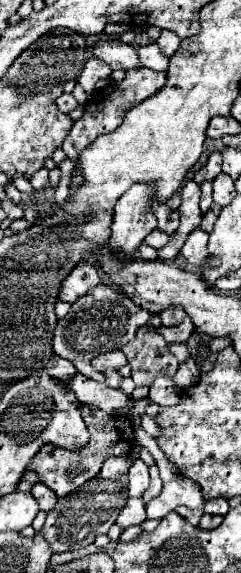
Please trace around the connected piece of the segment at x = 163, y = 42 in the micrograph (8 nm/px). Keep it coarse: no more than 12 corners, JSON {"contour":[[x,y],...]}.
{"contour":[[162,30],[156,40],[160,50],[172,58],[180,46],[174,32]]}

